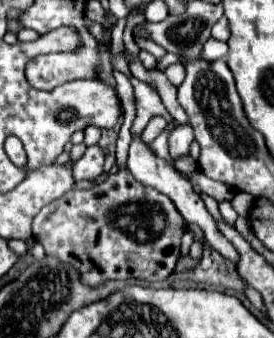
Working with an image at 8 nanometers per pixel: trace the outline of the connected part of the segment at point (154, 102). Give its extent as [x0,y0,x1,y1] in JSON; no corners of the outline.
[130,78,174,134]

